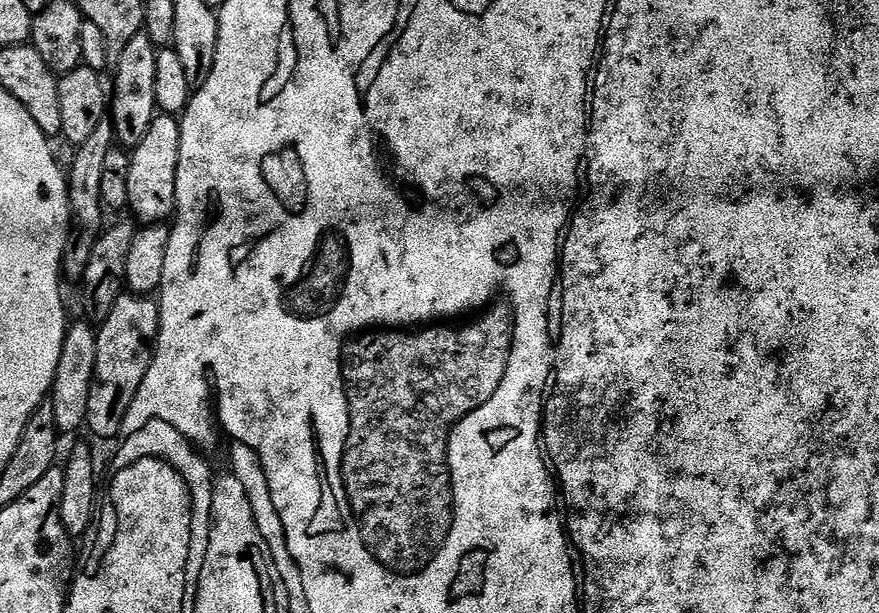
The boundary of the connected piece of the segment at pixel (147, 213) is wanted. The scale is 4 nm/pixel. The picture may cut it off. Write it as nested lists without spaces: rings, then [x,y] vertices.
[[[156,114],[153,115],[150,130],[146,130],[142,142],[138,142],[138,146],[131,149],[129,173],[126,174],[126,208],[128,212],[133,212],[131,215],[141,225],[163,224],[173,219],[176,210],[176,171],[181,142],[179,119],[172,114]]]

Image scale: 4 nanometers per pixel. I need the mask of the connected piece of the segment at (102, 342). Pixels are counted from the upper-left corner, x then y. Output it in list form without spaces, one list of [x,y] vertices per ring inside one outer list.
[[[122,294],[114,302],[110,314],[98,326],[96,341],[98,342],[98,362],[94,362],[94,378],[90,386],[90,402],[88,403],[87,431],[92,431],[100,440],[115,441],[120,436],[126,414],[142,386],[142,378],[146,378],[146,370],[150,370],[152,354],[156,346],[156,335],[160,333],[160,306],[155,299],[147,296]]]

